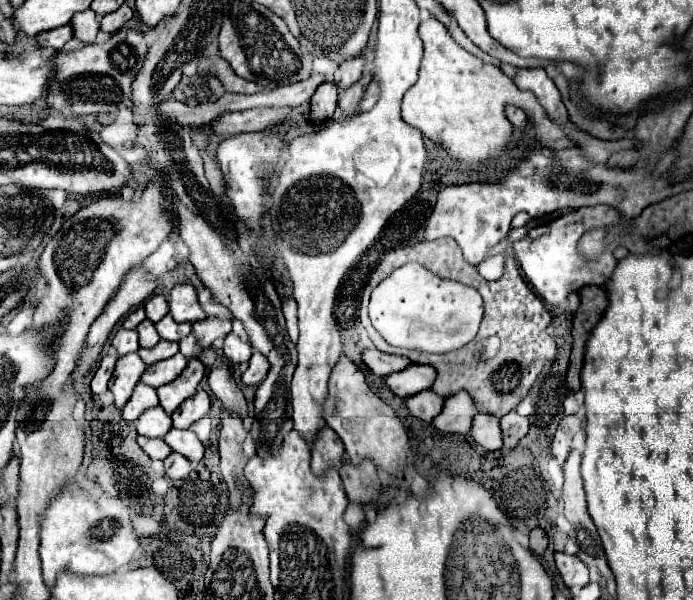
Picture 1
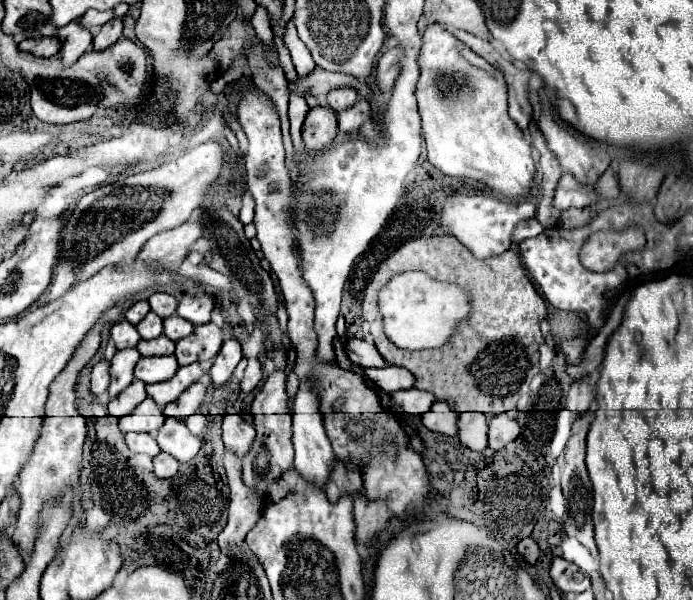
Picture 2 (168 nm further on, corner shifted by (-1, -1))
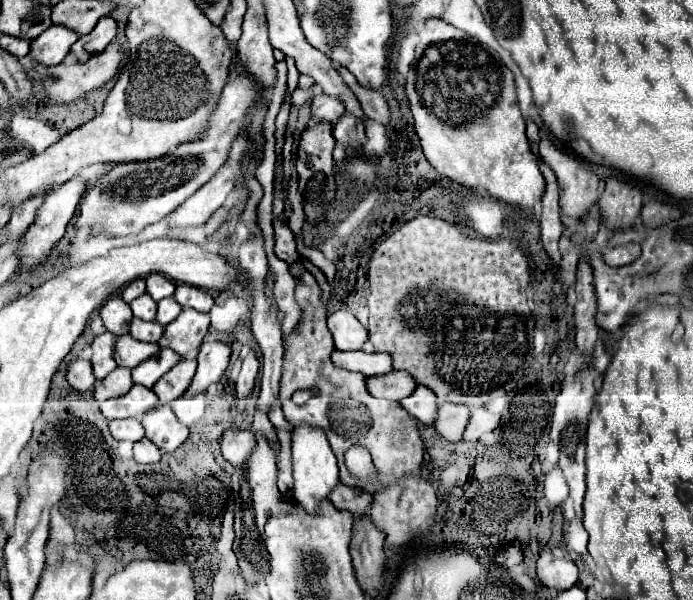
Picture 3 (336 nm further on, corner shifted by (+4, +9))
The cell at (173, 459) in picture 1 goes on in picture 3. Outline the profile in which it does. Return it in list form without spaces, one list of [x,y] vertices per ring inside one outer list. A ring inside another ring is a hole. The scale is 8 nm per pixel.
[[[146,437],[134,443],[134,459],[138,463],[158,463],[160,457],[160,449],[156,449],[156,445],[152,445],[152,441],[148,441]]]

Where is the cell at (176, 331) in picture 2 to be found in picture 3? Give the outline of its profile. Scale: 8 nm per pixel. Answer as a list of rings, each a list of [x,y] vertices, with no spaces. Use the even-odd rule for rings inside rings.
[[[168,297],[168,299],[162,299],[158,301],[158,315],[156,315],[156,321],[160,325],[168,325],[170,321],[174,321],[178,315],[180,315],[182,307],[176,303],[174,297]]]

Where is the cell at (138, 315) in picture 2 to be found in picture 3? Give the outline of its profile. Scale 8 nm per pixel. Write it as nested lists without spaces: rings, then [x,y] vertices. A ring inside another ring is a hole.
[[[136,279],[136,281],[128,283],[128,287],[124,287],[122,299],[124,299],[126,303],[132,303],[132,299],[140,297],[144,291],[146,291],[146,281],[144,281],[144,279]]]

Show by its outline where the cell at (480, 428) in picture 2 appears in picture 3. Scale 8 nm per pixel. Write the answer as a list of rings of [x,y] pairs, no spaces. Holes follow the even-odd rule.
[[[444,403],[438,407],[436,419],[434,419],[434,429],[446,441],[460,441],[464,429],[468,425],[468,419],[470,419],[468,407],[456,405],[456,403]]]

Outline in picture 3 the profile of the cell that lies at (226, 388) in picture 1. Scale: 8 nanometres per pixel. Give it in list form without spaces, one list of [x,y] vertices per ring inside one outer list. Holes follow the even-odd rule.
[[[230,429],[222,435],[222,455],[228,463],[232,463],[234,467],[244,465],[254,447],[256,447],[256,437],[250,431],[238,431],[238,429]]]

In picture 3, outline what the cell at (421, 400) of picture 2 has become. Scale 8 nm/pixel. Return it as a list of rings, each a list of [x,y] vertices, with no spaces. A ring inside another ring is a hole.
[[[390,371],[380,377],[366,377],[366,387],[374,397],[384,397],[390,401],[400,401],[412,395],[416,381],[404,371]]]

